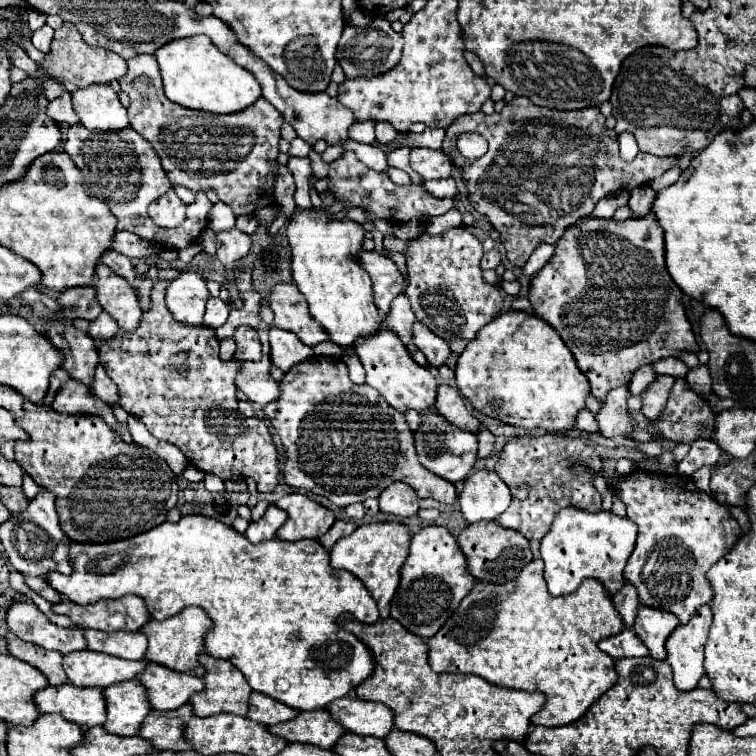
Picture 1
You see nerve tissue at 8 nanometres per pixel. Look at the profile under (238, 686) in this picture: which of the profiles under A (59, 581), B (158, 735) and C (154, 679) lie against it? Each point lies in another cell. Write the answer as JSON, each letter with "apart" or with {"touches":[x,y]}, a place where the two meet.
{"A":{"touches":[233,665]},"B":{"touches":[191,708]},"C":{"touches":[197,691]}}

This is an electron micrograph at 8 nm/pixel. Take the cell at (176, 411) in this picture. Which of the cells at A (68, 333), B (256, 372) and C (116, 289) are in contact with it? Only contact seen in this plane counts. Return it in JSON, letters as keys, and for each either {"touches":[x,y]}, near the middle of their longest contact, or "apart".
{"A":{"touches":[98,355]},"B":{"touches":[234,382]},"C":{"touches":[137,326]}}

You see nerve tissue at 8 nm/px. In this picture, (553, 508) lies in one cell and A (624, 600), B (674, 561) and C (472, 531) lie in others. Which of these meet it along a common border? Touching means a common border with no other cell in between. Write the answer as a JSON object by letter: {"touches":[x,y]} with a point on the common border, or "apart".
{"A":"apart","B":"apart","C":{"touches":[513,529]}}

